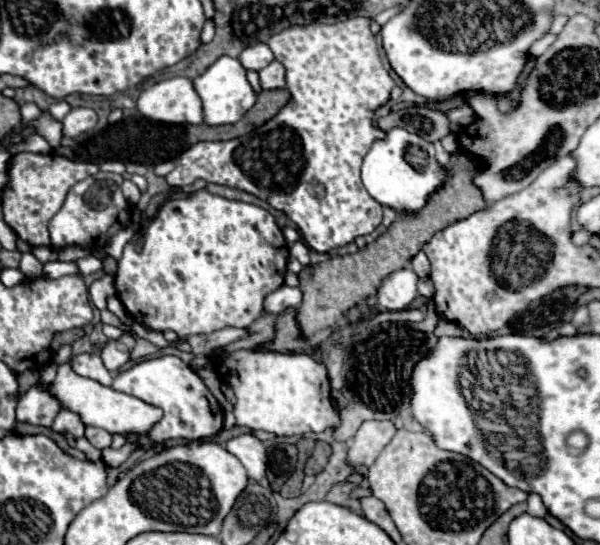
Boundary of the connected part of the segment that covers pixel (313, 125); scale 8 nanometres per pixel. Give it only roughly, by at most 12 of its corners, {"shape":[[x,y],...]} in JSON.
{"shape":[[368,18],[268,40],[292,100],[168,186],[238,188],[316,252],[372,234],[394,80]]}

